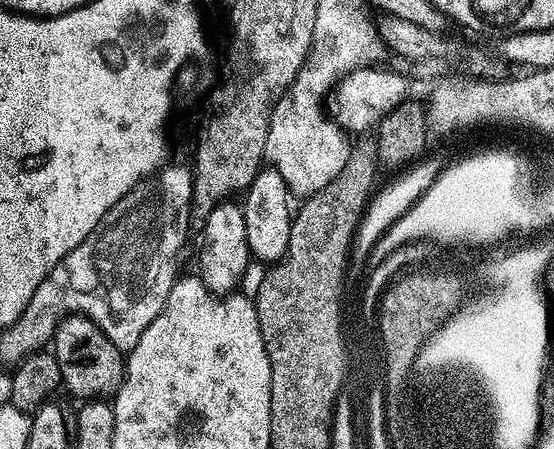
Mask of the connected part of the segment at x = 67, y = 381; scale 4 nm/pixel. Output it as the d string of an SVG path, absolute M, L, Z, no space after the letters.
M66 315L57 323L53 332L51 351L57 356L64 388L69 388L80 399L105 399L116 394L125 378L125 362L122 350L107 339L107 335L90 317Z

